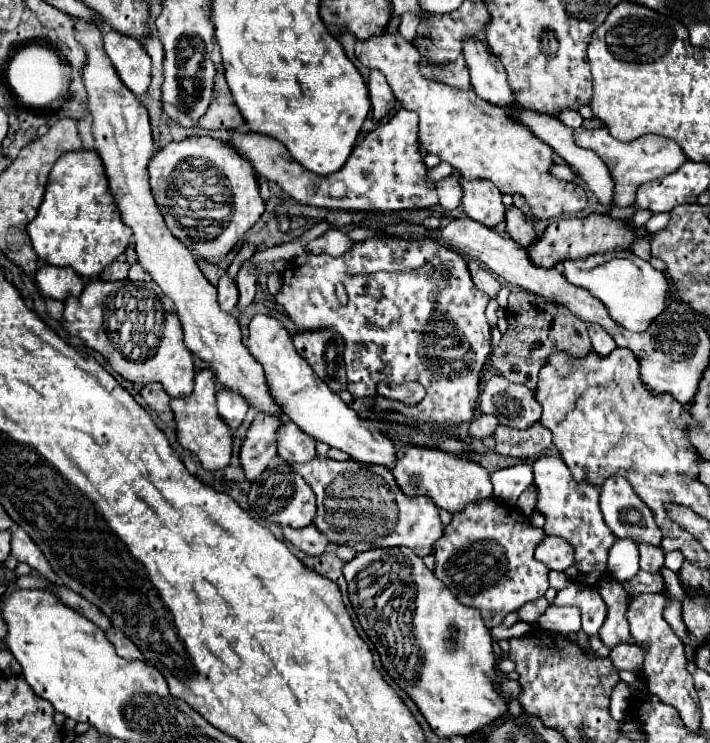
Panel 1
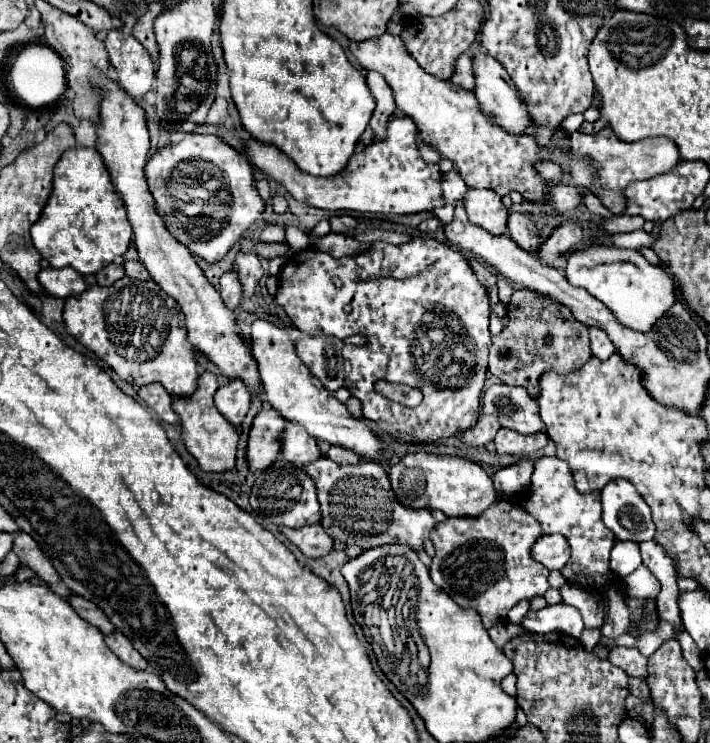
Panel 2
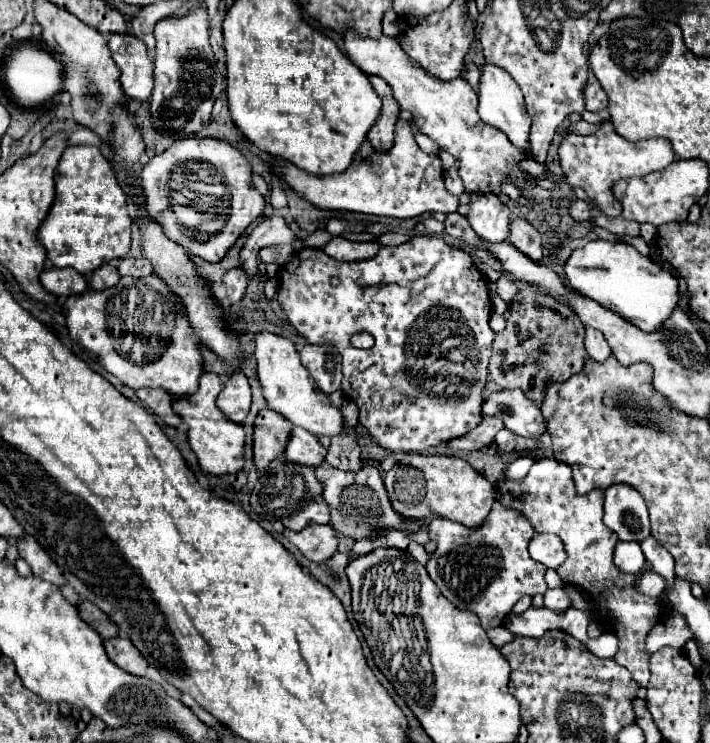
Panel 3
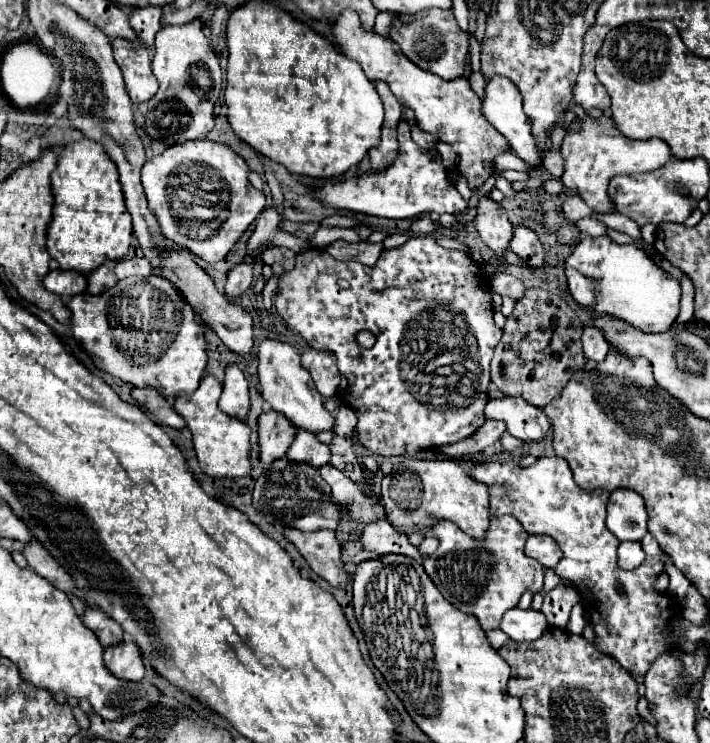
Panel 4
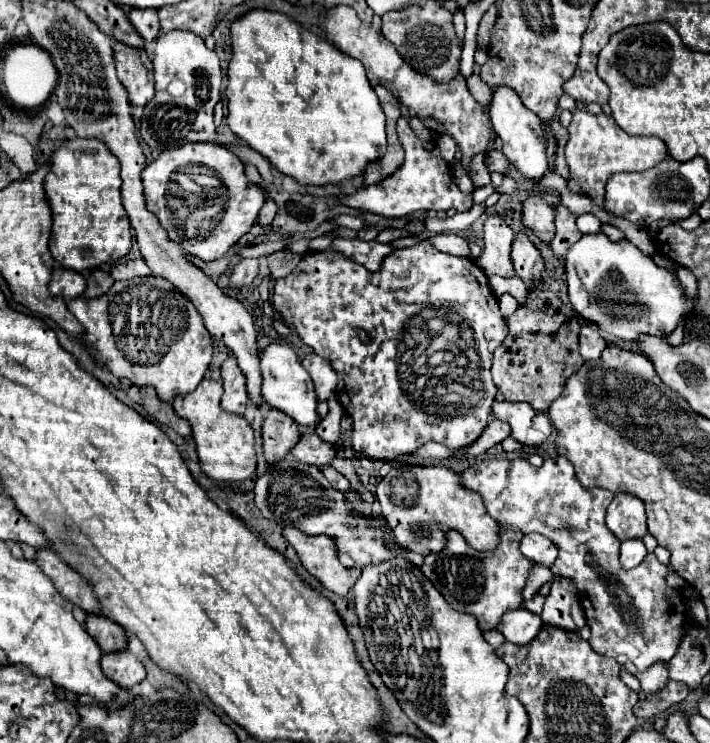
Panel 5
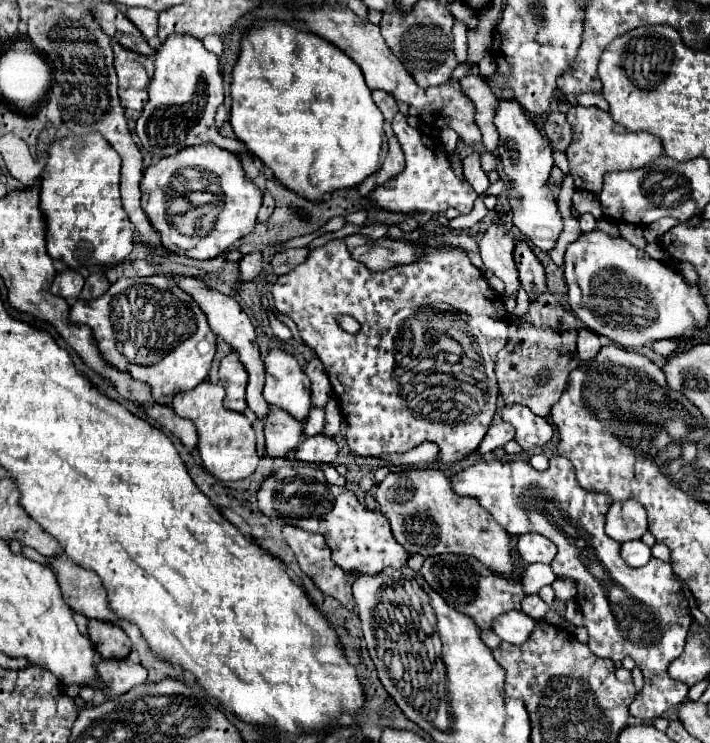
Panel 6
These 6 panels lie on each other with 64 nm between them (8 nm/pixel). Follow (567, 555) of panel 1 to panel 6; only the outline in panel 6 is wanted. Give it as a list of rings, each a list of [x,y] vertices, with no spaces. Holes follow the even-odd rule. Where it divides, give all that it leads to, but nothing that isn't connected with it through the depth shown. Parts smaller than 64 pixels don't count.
[[[522,534],[518,538],[516,548],[526,564],[532,564],[532,562],[550,564],[556,556],[556,546],[546,536],[540,536],[540,534]]]

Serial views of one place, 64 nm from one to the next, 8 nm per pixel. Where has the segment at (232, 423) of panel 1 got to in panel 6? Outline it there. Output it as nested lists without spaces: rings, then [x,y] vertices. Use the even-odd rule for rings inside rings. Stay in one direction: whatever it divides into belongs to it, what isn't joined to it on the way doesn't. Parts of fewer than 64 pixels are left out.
[[[236,352],[228,354],[220,362],[220,382],[226,388],[224,406],[234,412],[244,412],[246,408],[246,372],[240,360],[236,360]]]

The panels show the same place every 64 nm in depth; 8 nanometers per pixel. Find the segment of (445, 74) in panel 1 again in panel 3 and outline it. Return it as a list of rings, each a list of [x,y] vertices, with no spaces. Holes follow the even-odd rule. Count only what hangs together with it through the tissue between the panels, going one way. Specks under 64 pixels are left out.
[[[472,62],[464,64],[462,78],[464,78],[464,80],[468,80],[468,84],[470,84],[472,88],[478,88],[478,80],[480,80],[480,70],[478,70],[478,66],[476,66],[476,64],[472,64]]]

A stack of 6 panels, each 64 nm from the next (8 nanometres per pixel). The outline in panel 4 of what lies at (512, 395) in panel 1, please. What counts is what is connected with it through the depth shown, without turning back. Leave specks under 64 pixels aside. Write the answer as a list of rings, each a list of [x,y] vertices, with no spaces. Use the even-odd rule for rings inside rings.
[[[490,398],[484,408],[486,418],[504,420],[508,432],[520,440],[536,442],[546,438],[550,430],[550,422],[544,416],[542,408],[528,404],[524,398]]]

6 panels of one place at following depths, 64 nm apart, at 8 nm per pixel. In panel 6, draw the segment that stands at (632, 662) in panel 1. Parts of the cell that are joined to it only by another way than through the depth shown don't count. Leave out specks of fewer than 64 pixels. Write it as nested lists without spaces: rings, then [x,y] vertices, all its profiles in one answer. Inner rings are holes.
[[[552,456],[550,466],[544,472],[538,472],[530,466],[530,462],[502,462],[502,460],[480,460],[474,466],[462,470],[460,474],[452,476],[454,490],[460,496],[474,496],[478,498],[480,506],[494,516],[494,520],[506,528],[508,534],[526,534],[526,532],[538,532],[546,538],[550,538],[558,546],[558,556],[550,564],[554,574],[560,578],[570,578],[576,582],[578,596],[576,604],[582,610],[584,626],[590,634],[588,648],[592,654],[600,658],[610,658],[614,662],[622,662],[624,658],[632,658],[636,666],[642,670],[646,678],[646,686],[636,696],[636,700],[630,704],[630,714],[642,722],[652,722],[654,718],[662,716],[668,708],[678,706],[688,696],[688,686],[684,682],[672,680],[666,674],[668,664],[682,654],[686,632],[692,624],[690,618],[690,604],[680,588],[680,584],[674,580],[674,572],[670,564],[650,558],[650,562],[644,568],[630,568],[620,558],[620,542],[608,538],[604,532],[604,516],[612,504],[612,498],[602,492],[588,492],[584,490],[578,480],[576,472],[568,458],[564,456]]]

